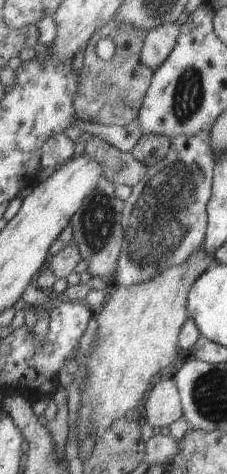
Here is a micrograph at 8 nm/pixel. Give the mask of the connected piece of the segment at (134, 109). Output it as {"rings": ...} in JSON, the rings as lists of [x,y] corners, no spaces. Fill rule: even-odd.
{"rings":[[[115,17],[101,30],[97,30],[95,36],[89,40],[89,44],[84,49],[83,69],[78,74],[79,84],[73,98],[73,110],[80,120],[105,126],[125,126],[137,120],[154,73],[149,66],[141,64],[140,52],[145,37],[146,33],[143,30],[133,28]],[[102,38],[110,38],[115,42],[117,52],[111,60],[99,60],[95,56],[93,48],[96,41]]]}

